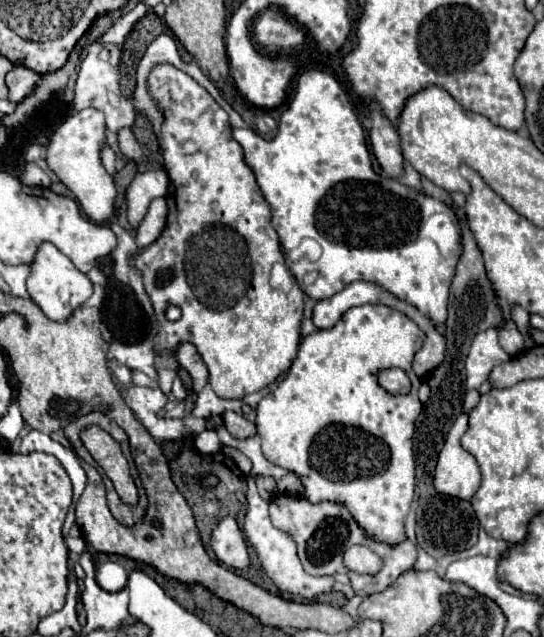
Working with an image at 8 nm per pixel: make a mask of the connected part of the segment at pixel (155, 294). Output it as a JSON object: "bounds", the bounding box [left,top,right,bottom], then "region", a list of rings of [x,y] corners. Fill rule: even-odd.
{"bounds":[133,64,303,398],"region":[[[161,64],[161,66],[155,66],[151,76],[149,76],[149,90],[153,94],[153,98],[163,106],[165,110],[165,122],[163,122],[163,158],[165,158],[165,168],[167,168],[167,174],[169,174],[169,192],[165,196],[165,200],[169,202],[169,216],[167,216],[167,226],[165,230],[161,232],[161,236],[145,250],[141,250],[133,264],[141,270],[143,274],[143,284],[145,284],[145,292],[149,294],[151,302],[153,302],[153,308],[155,308],[155,314],[159,318],[159,324],[161,324],[161,330],[159,330],[159,336],[155,338],[155,350],[157,352],[169,352],[173,354],[173,350],[181,344],[181,342],[193,342],[201,354],[201,358],[205,360],[207,368],[209,368],[209,384],[213,386],[213,392],[219,396],[219,398],[243,398],[245,394],[249,392],[257,392],[265,386],[269,386],[271,382],[275,382],[279,378],[279,374],[287,372],[289,366],[293,364],[295,356],[297,356],[297,348],[299,348],[299,342],[301,342],[301,320],[303,320],[303,290],[301,288],[293,288],[289,294],[285,292],[279,292],[279,290],[273,290],[269,286],[269,272],[271,272],[271,266],[275,262],[283,262],[283,252],[281,252],[281,244],[279,244],[279,236],[275,232],[275,228],[271,226],[271,208],[267,204],[267,200],[263,198],[259,186],[257,186],[257,180],[255,180],[255,174],[251,172],[251,168],[243,162],[243,150],[241,146],[231,140],[229,136],[229,118],[225,114],[225,110],[207,94],[205,88],[201,88],[191,76],[183,74],[181,70],[177,70],[175,66],[169,66],[169,64]],[[169,306],[179,306],[181,308],[181,318],[177,322],[169,322],[165,318],[165,310]]]}

